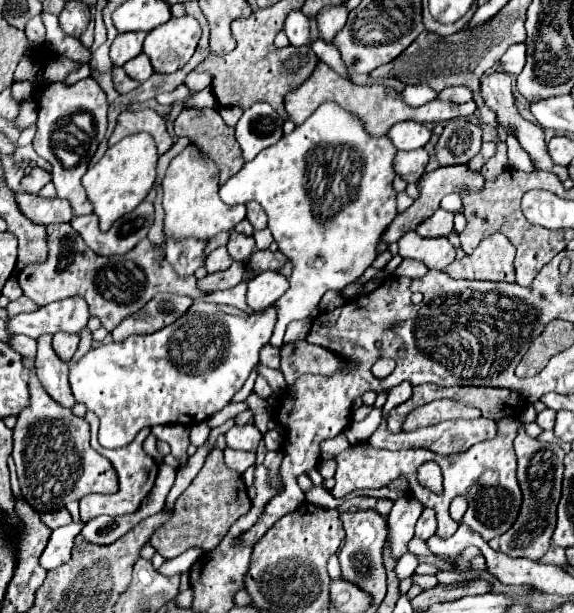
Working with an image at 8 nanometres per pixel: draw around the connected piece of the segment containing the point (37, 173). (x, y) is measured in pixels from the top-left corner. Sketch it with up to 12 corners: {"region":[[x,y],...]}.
{"region":[[37,166],[23,178],[23,186],[37,194],[51,174]]}

